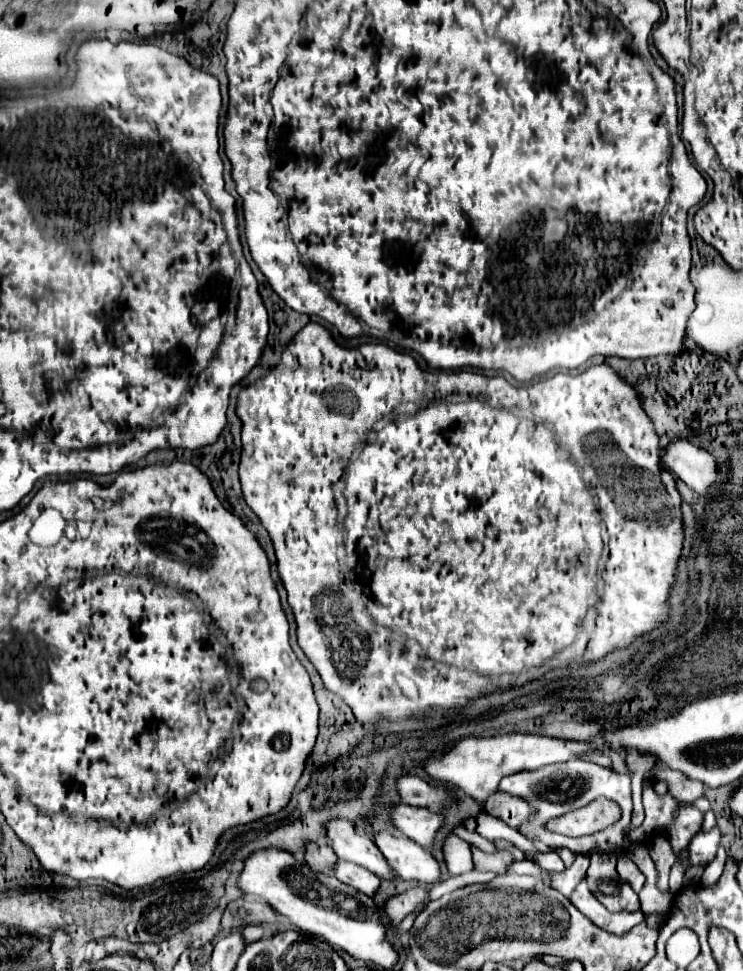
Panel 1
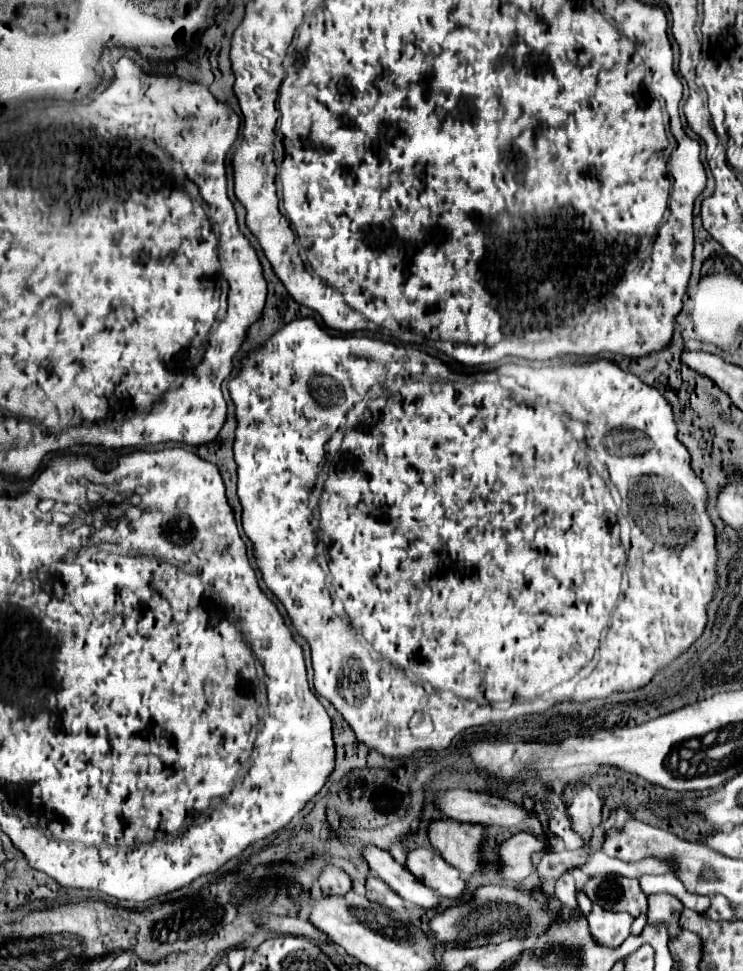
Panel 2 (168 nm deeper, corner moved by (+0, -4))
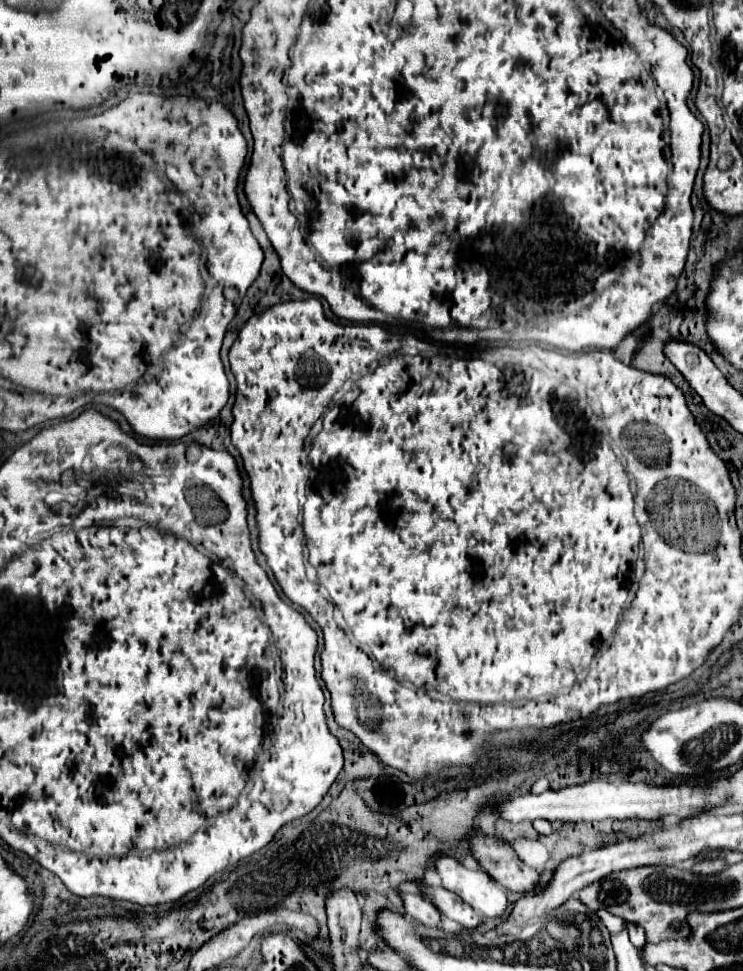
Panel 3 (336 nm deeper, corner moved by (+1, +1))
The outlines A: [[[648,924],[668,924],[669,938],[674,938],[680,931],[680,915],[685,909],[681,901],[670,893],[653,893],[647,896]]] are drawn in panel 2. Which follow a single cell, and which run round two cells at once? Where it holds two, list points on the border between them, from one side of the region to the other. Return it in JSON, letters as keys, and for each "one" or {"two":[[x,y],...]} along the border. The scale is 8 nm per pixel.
{"A":"one"}

